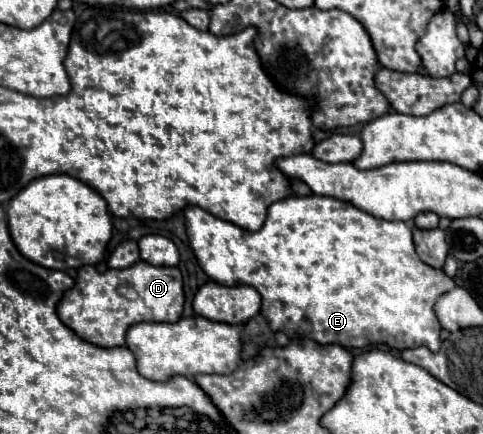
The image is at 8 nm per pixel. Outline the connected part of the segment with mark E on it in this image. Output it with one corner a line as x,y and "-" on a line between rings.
293,194
293,196
287,196
279,202
273,202
267,208
265,224
257,232
249,232
249,230
243,230
235,224
229,224
229,222
209,214
207,210
203,210
199,206
187,206
183,210
183,214
185,214
185,228
187,228
189,244
193,248
193,254
197,258
199,266
203,268
203,272
213,282
223,284
223,286
237,286
237,284
253,286
261,294
261,300
263,300
261,314
265,316
265,320
267,320
267,324
273,332
285,332
289,338
313,338
319,344
339,344
343,348
367,348
367,346
373,346
373,344
387,344
393,350
407,350
407,348
417,348
417,346
425,346
431,352
439,350
439,346
441,346
441,340
439,340
441,326
437,322
437,316
433,314
433,302
443,292
455,288
455,282
443,270
435,270
435,268
431,268
431,266
427,266
425,262
419,260
419,256
415,252
415,246
413,246
413,238
411,238
411,228
405,222
381,220
381,218
375,218
375,216
347,204
347,202
327,198
327,196
315,196
315,194
311,194
311,196
295,196

